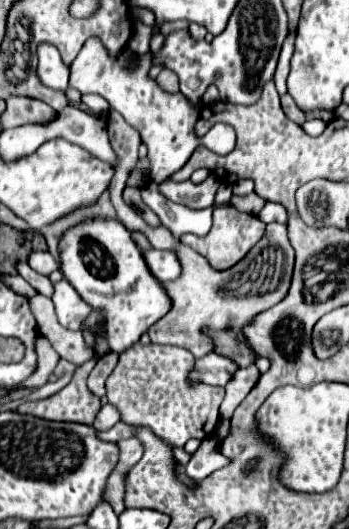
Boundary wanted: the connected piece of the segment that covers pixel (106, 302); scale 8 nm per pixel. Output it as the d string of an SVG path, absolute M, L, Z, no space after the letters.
M97 216L69 228L59 238L59 264L79 296L105 314L103 336L113 352L125 352L139 342L141 334L171 308L169 296L149 272L129 230L115 218Z

